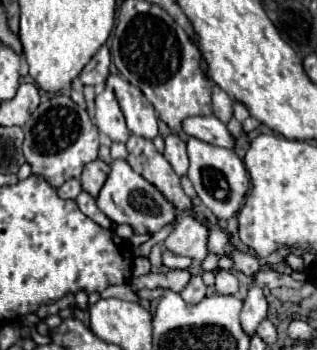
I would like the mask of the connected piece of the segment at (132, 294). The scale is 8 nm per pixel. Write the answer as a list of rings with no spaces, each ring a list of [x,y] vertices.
[[[119,284],[119,286],[109,286],[101,292],[101,298],[121,298],[121,300],[129,300],[135,304],[141,304],[143,308],[151,308],[151,302],[147,298],[137,296],[137,292],[129,286],[129,284]]]

